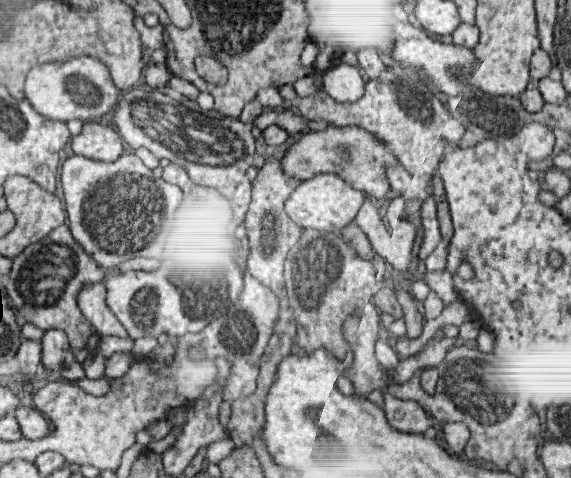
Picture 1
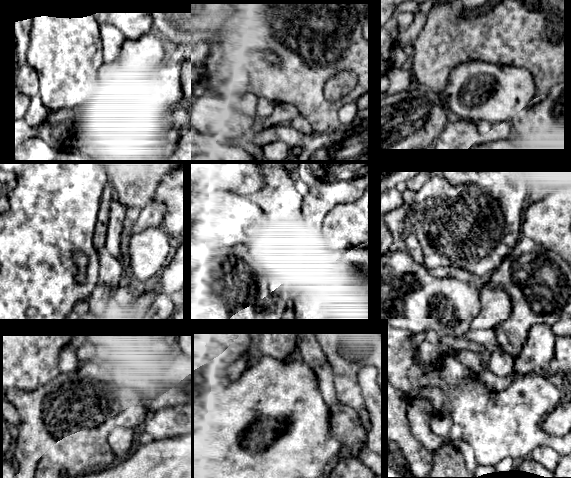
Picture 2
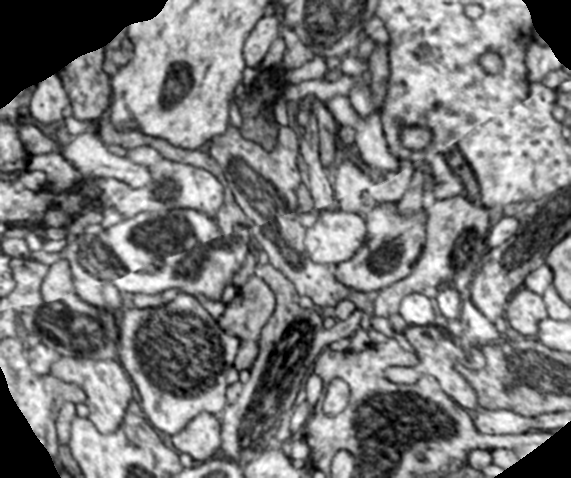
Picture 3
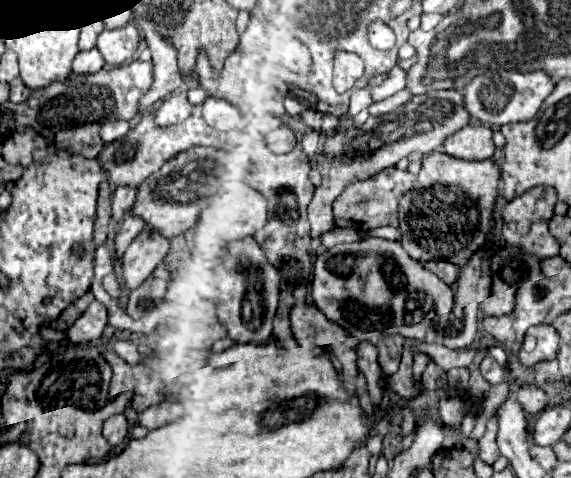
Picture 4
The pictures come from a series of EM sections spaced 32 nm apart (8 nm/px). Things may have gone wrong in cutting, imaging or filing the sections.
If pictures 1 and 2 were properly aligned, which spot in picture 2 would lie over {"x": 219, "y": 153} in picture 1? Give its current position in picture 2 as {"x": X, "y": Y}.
{"x": 333, "y": 169}

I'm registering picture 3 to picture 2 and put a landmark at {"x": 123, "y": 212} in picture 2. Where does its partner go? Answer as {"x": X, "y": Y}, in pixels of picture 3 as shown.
{"x": 441, "y": 190}

